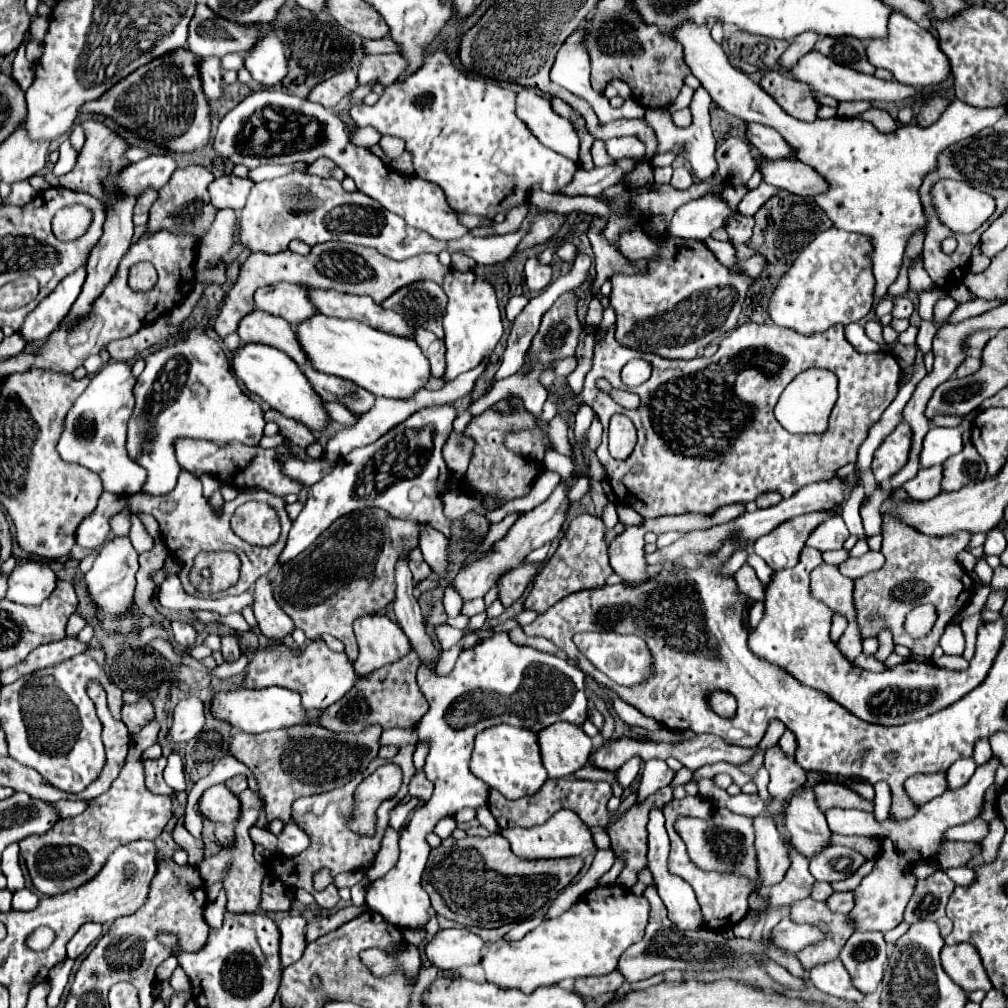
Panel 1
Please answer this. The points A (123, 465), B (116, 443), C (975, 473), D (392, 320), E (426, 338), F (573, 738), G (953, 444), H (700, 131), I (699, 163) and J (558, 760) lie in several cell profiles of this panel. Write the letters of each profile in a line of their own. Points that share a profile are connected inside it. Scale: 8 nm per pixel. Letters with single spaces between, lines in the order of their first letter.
A B
C
D
E
F J
G
H I

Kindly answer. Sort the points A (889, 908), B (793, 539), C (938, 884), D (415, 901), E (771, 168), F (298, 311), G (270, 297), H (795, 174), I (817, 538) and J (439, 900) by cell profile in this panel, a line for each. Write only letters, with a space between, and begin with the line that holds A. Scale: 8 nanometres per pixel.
A
B
C
D
E H
F G
I
J

